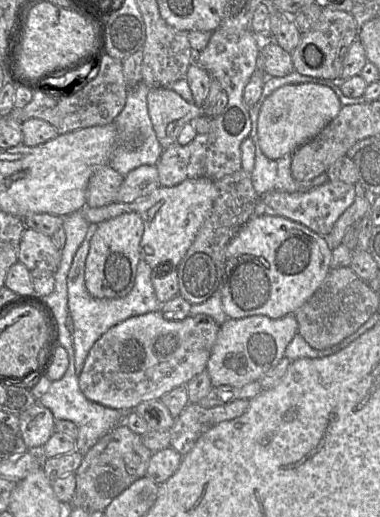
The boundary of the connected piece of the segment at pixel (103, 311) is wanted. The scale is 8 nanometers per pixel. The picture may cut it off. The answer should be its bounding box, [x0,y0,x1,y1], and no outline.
[67,223,164,377]

